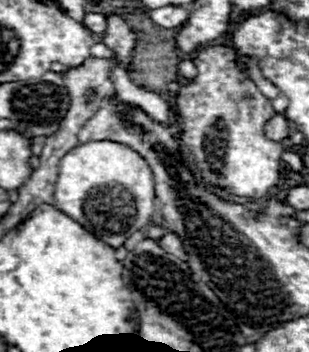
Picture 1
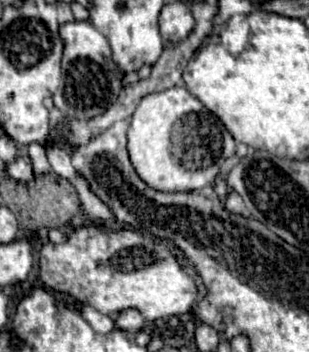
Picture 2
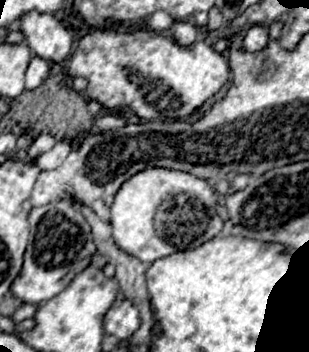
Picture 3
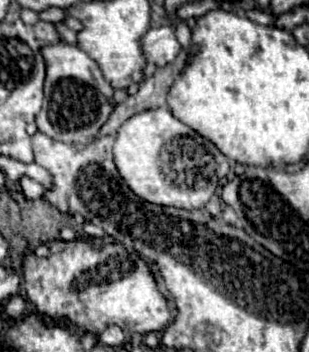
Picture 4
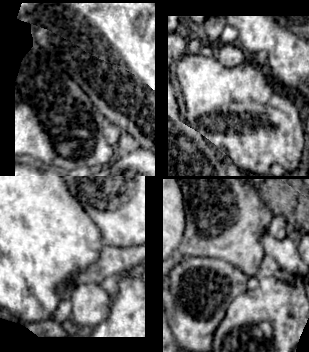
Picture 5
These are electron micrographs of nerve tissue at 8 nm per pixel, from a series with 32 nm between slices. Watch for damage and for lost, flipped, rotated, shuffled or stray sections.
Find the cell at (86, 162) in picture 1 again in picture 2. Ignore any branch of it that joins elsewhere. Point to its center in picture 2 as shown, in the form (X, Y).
(175, 141)

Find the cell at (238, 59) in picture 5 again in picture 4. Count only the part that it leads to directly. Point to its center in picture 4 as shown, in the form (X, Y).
(113, 336)

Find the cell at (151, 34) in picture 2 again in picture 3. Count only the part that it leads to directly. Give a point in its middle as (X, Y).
(69, 323)

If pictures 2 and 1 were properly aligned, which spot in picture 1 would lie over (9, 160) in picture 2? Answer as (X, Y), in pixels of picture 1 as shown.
(108, 24)

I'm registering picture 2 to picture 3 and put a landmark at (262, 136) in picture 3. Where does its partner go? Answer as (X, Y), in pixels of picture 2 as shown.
(246, 254)

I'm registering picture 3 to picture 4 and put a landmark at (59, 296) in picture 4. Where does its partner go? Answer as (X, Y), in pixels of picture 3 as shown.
(112, 48)

